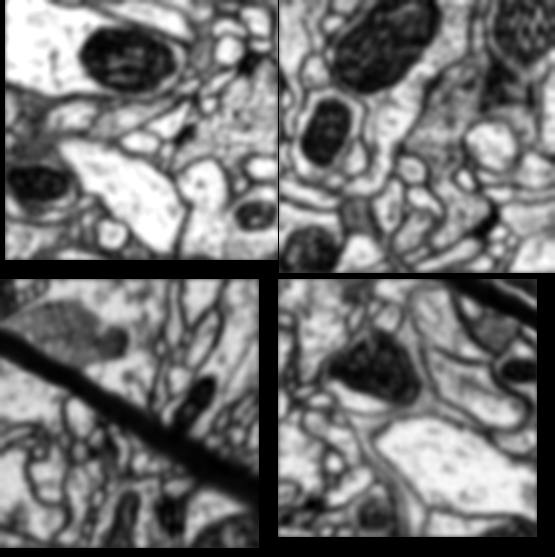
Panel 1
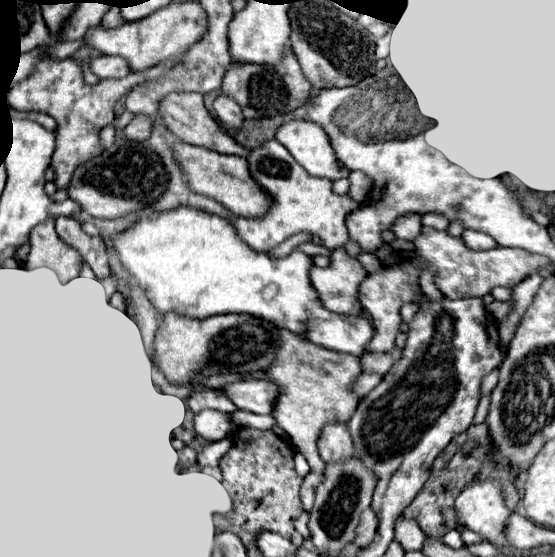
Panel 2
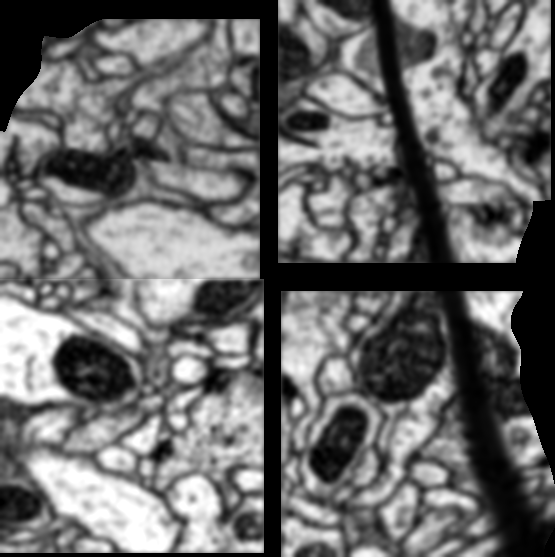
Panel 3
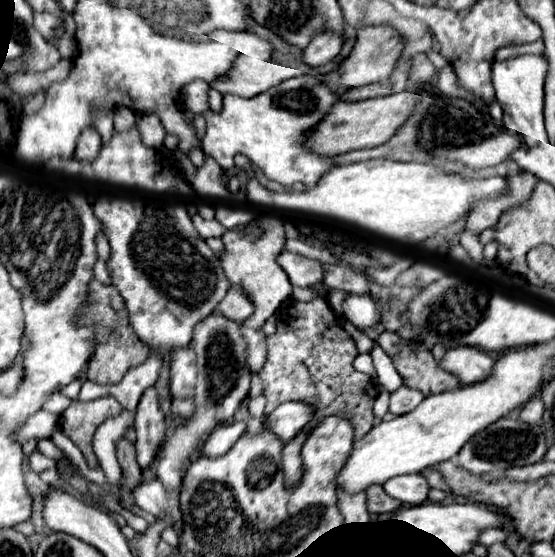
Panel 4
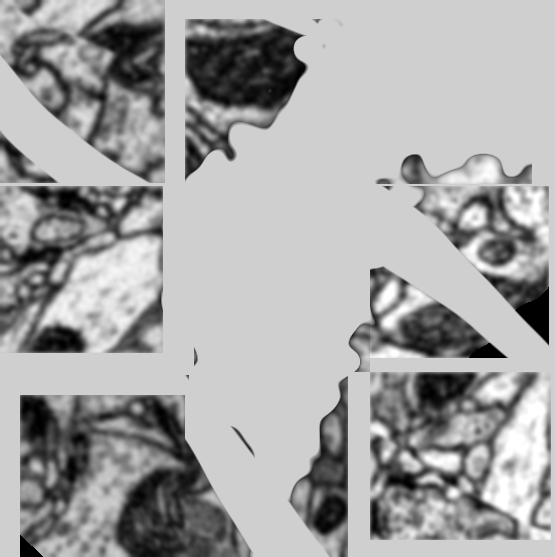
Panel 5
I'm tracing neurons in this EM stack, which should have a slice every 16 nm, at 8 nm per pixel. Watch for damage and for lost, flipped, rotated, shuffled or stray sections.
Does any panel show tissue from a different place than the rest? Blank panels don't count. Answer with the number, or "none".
none

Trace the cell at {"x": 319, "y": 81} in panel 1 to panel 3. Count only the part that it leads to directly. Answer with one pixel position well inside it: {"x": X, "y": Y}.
{"x": 333, "y": 376}

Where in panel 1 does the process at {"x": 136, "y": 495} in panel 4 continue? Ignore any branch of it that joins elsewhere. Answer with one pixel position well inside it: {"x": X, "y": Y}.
{"x": 362, "y": 251}

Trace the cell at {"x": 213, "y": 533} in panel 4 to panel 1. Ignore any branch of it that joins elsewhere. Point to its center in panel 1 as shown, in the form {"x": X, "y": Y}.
{"x": 271, "y": 242}

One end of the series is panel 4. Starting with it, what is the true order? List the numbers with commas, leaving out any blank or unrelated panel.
4, 5, 2, 3, 1

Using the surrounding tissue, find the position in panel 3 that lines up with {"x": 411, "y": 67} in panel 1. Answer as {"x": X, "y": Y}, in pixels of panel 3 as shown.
{"x": 428, "y": 386}

